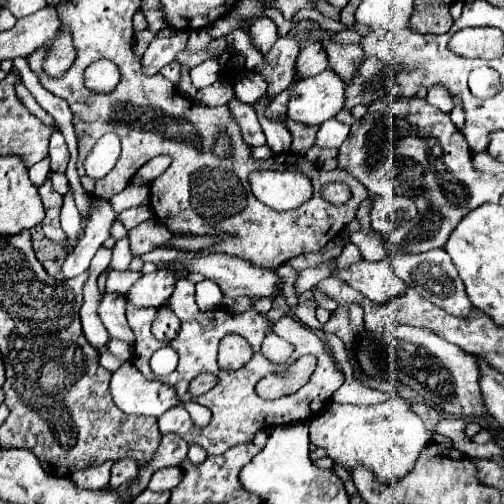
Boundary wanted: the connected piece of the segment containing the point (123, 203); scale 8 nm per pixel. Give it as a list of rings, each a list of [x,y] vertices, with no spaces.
[[[130,183],[122,192],[110,199],[114,211],[119,215],[121,211],[131,207],[149,203],[150,188]]]

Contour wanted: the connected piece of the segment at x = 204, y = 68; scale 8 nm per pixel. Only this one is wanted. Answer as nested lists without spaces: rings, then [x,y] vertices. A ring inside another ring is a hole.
[[[205,60],[197,68],[193,68],[189,74],[191,74],[191,82],[197,90],[207,88],[219,80],[219,62],[217,60]]]

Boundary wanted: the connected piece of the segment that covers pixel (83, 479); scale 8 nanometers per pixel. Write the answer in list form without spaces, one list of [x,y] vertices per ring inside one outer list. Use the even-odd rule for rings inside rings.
[[[105,462],[101,466],[93,466],[93,468],[75,472],[75,474],[71,474],[71,478],[75,478],[75,482],[79,482],[79,486],[91,486],[91,490],[97,490],[97,488],[107,486],[111,466],[113,466],[113,462]]]

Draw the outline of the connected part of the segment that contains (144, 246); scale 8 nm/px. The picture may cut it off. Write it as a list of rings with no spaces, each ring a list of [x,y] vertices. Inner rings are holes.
[[[151,218],[151,220],[145,220],[139,226],[135,226],[129,232],[129,238],[131,238],[131,254],[143,256],[143,254],[155,250],[159,244],[173,238],[173,232],[161,220]]]

